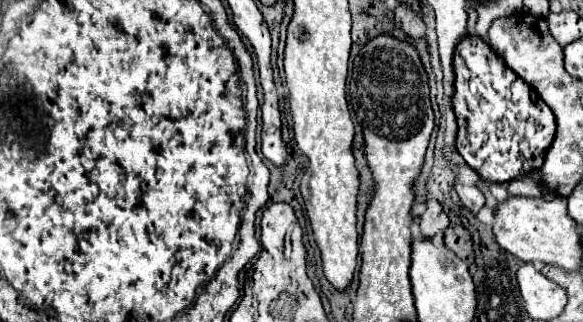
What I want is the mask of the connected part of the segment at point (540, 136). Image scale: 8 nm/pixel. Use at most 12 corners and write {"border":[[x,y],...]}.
{"border":[[476,35],[454,51],[456,149],[494,183],[542,167],[554,113]]}

